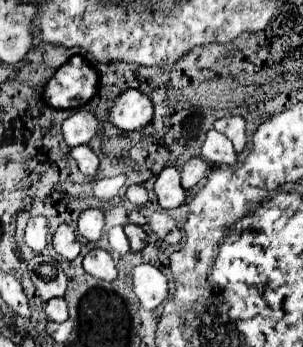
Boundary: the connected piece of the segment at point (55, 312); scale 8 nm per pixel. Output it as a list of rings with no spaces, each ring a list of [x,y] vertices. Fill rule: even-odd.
[[[54,298],[54,300],[48,300],[46,302],[46,314],[48,314],[48,320],[56,320],[56,322],[62,322],[62,320],[68,320],[68,308],[66,308],[66,300],[64,298]]]

